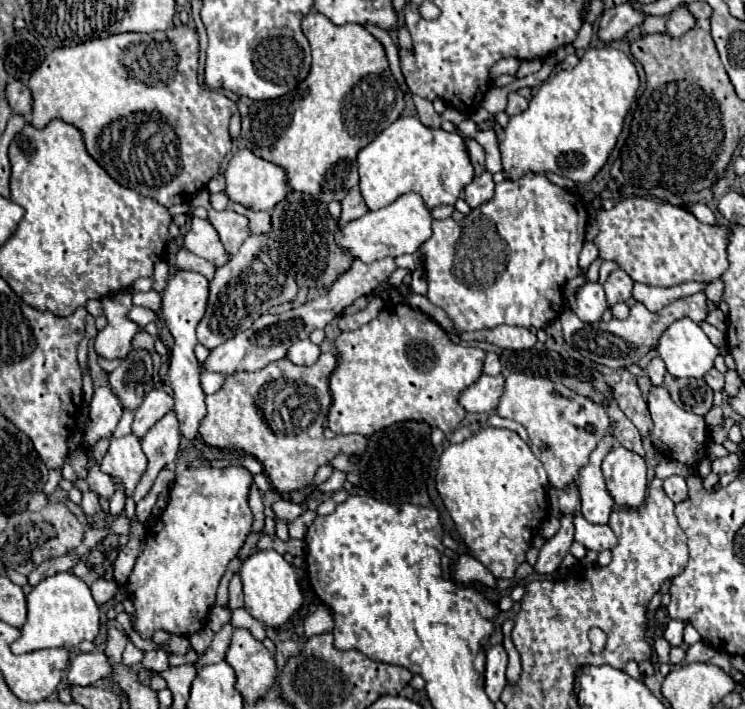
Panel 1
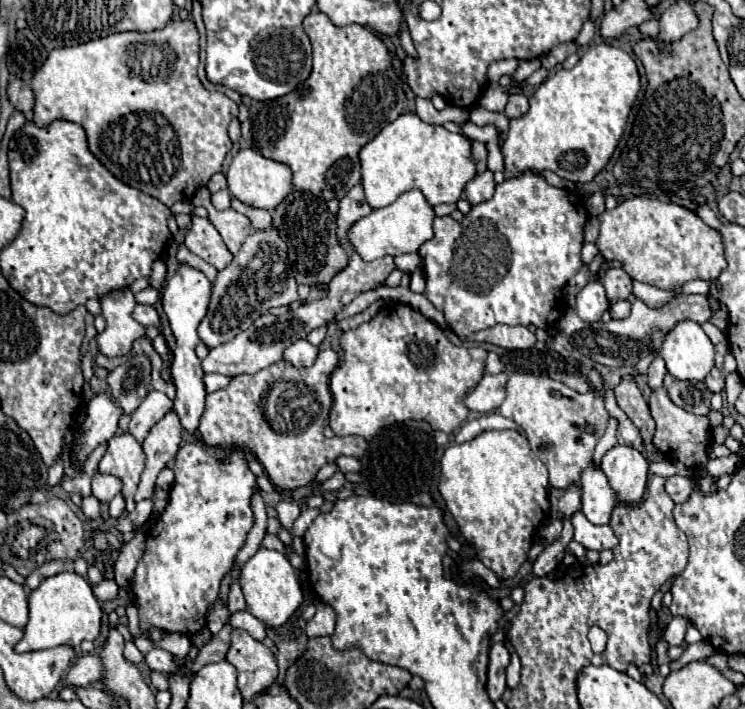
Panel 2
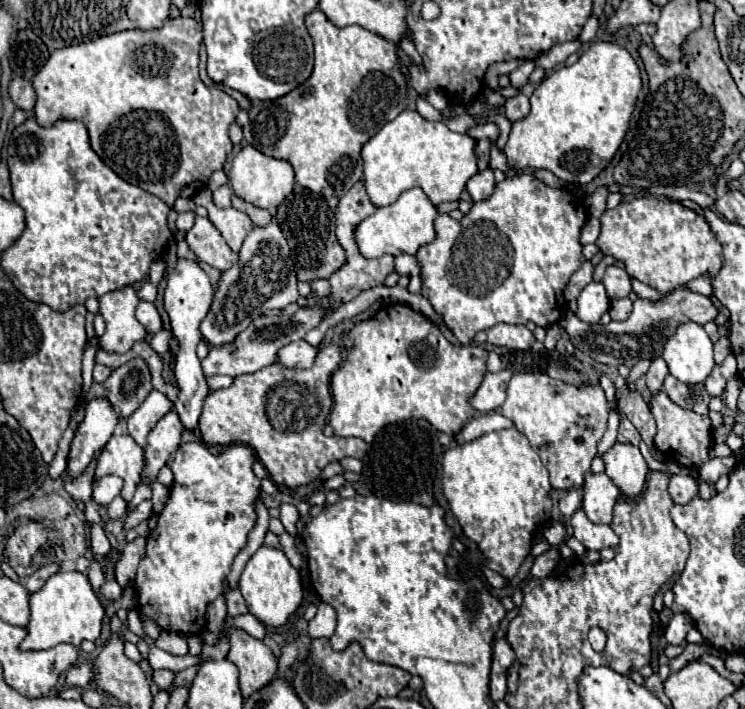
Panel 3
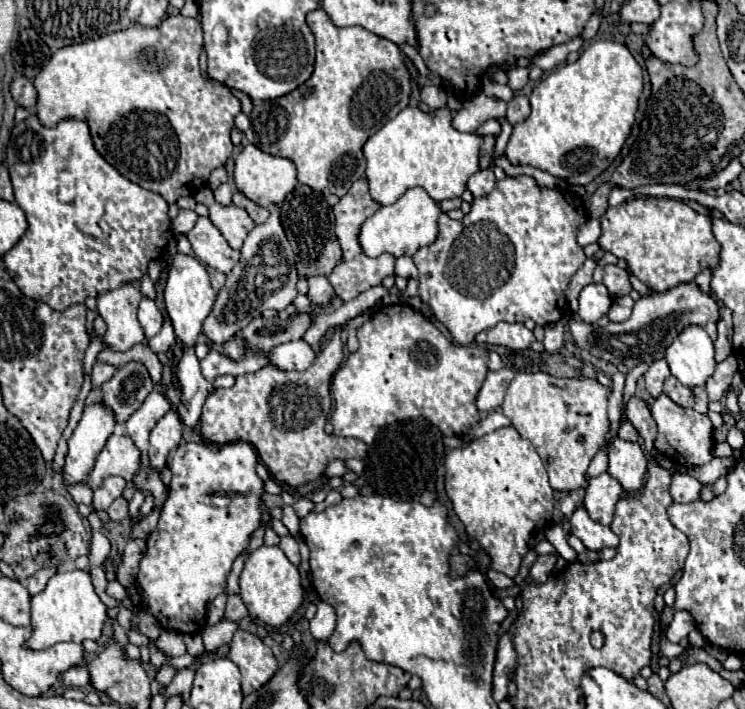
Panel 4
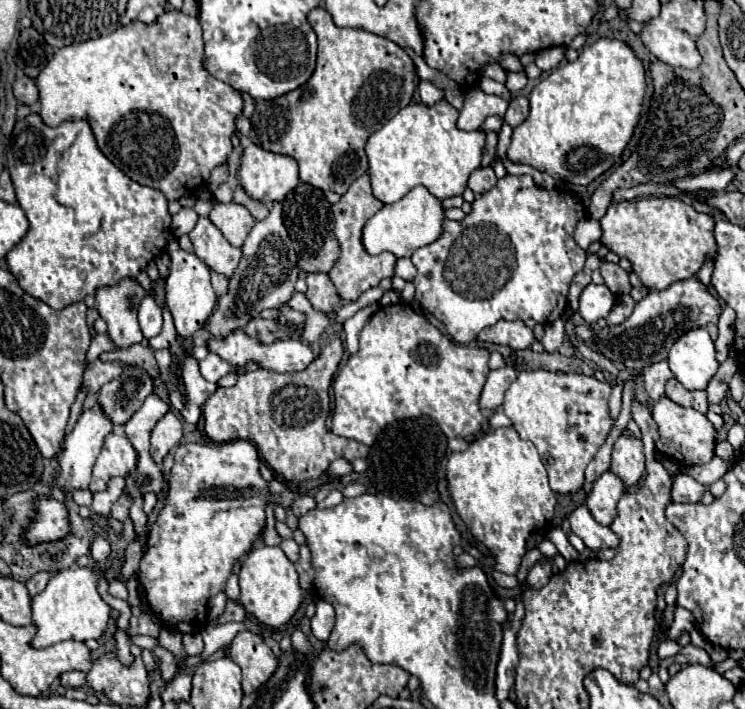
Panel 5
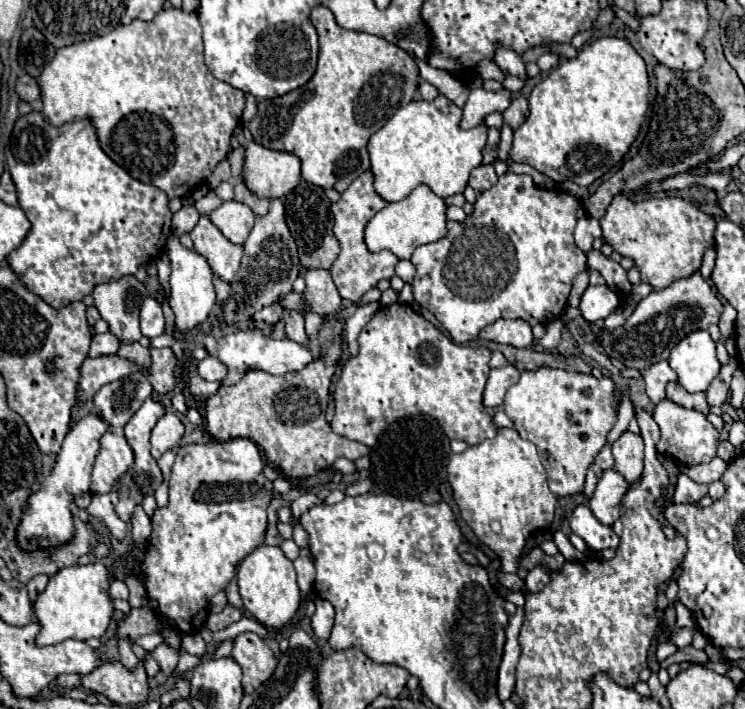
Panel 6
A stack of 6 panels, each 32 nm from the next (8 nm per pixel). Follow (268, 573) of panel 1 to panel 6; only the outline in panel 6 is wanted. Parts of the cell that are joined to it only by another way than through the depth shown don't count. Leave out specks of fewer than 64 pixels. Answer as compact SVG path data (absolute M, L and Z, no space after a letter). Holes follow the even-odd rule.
M258 546L248 554L236 570L238 590L244 602L244 610L262 622L266 628L282 628L300 606L300 590L296 584L296 570L278 546Z

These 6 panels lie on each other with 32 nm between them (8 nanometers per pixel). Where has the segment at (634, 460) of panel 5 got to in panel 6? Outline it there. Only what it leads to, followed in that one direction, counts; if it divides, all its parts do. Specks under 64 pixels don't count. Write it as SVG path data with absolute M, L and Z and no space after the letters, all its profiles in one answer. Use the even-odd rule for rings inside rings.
M626 430L614 444L614 468L630 482L634 484L640 478L640 472L644 468L644 440L640 434L634 434Z

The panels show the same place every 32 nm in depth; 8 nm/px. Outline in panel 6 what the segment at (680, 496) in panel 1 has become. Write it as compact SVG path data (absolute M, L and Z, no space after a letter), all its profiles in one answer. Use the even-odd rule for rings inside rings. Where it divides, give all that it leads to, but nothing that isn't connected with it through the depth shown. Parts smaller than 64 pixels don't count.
M686 474L678 476L676 488L674 488L674 502L676 504L696 504L706 494L708 494L708 486L694 482Z

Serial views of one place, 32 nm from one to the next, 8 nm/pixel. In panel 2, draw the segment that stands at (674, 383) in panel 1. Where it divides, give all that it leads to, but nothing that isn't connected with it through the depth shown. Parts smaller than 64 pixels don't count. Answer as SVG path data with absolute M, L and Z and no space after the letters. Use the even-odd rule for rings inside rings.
M674 376L664 378L664 388L668 390L670 400L694 414L708 414L710 412L710 398L712 392L708 392L704 382L682 382Z

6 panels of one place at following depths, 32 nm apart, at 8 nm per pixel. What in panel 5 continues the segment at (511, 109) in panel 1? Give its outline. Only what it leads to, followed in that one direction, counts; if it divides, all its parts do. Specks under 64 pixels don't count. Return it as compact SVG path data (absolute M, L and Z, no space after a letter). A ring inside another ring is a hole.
M514 96L510 100L510 106L508 106L506 114L504 114L504 122L510 124L512 128L516 128L526 118L528 118L528 98L526 96Z

